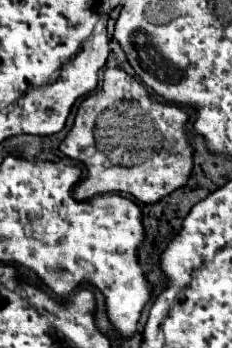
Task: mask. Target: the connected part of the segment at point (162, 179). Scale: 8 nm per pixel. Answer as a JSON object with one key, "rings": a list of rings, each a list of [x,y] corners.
{"rings":[[[120,68],[104,70],[102,88],[98,88],[94,94],[86,96],[80,102],[74,126],[60,144],[60,150],[72,160],[84,162],[88,168],[86,180],[82,182],[82,186],[78,186],[82,200],[92,198],[98,192],[126,192],[148,204],[158,202],[162,196],[186,184],[192,172],[192,150],[184,132],[184,122],[188,120],[188,114],[180,106],[170,102],[150,102],[146,88]]]}

